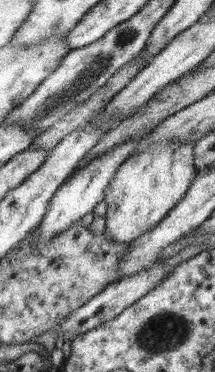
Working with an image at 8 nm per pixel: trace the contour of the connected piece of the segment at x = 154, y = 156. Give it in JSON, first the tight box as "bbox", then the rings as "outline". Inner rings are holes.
{"bbox":[104,140,195,243],"outline":[[[175,140],[146,147],[141,153],[129,155],[117,168],[114,178],[105,191],[107,204],[104,231],[117,243],[131,243],[151,227],[155,227],[172,211],[189,191],[195,179],[195,142],[185,144]]]}

